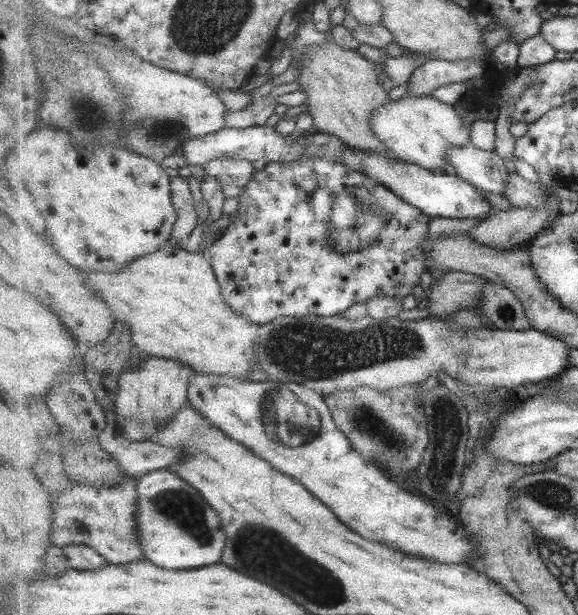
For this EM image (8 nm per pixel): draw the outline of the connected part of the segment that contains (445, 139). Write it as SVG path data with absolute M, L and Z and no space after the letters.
M403 96L385 103L371 117L371 128L375 136L403 163L413 163L425 169L443 169L452 173L447 153L457 147L472 143L471 127L457 115L455 107L430 96Z

